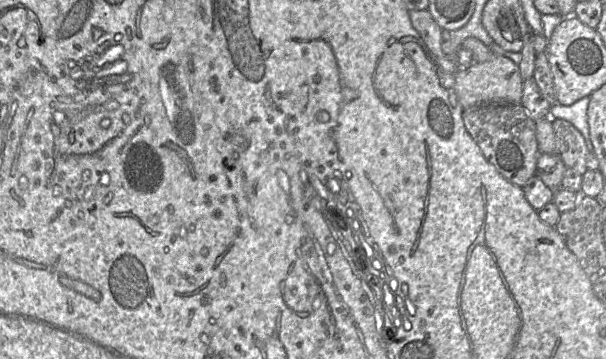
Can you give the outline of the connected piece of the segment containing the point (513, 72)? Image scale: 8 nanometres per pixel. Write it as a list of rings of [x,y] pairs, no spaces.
[[[492,53],[490,59],[485,62],[457,70],[455,92],[464,109],[488,104],[520,104],[523,82],[519,65],[507,57]]]

